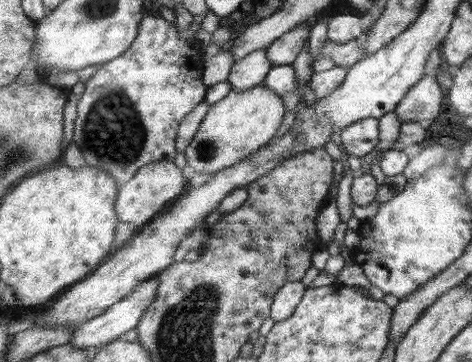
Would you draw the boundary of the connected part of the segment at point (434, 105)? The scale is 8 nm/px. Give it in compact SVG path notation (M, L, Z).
M425 75L409 89L394 111L401 123L434 120L441 111L442 99L442 91L436 78Z

